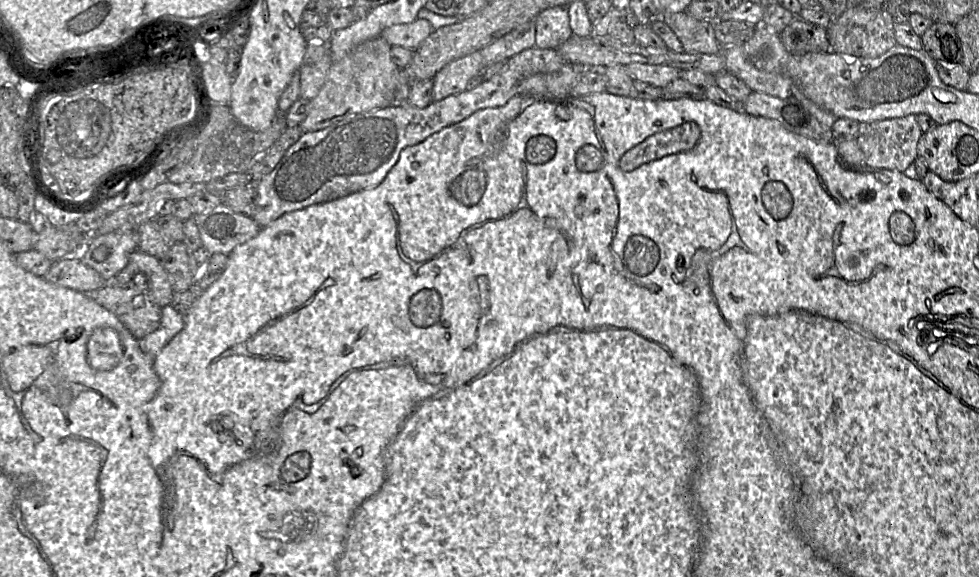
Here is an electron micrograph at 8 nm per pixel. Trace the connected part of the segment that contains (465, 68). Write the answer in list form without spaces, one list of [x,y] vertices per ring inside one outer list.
[[[475,51],[444,66],[432,79],[432,102],[467,90],[472,84],[472,79],[483,67],[480,51]]]

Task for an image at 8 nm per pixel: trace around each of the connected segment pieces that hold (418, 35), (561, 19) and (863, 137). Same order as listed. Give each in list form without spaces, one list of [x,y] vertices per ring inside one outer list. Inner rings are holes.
[[[416,19],[407,24],[397,24],[384,29],[381,33],[392,47],[401,46],[403,48],[415,50],[418,48],[434,29],[425,19]]]
[[[553,7],[535,18],[535,47],[556,49],[573,36],[567,7]]]
[[[916,115],[891,118],[885,120],[859,122],[857,142],[865,157],[865,166],[856,166],[863,169],[879,169],[890,171],[905,171],[911,164],[914,164],[918,157],[918,142],[923,132],[917,122]]]

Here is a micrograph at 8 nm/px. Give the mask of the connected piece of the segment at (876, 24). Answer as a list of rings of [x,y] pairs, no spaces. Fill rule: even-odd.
[[[850,5],[827,29],[830,49],[847,58],[877,58],[897,44],[894,26],[892,15],[886,10]]]

